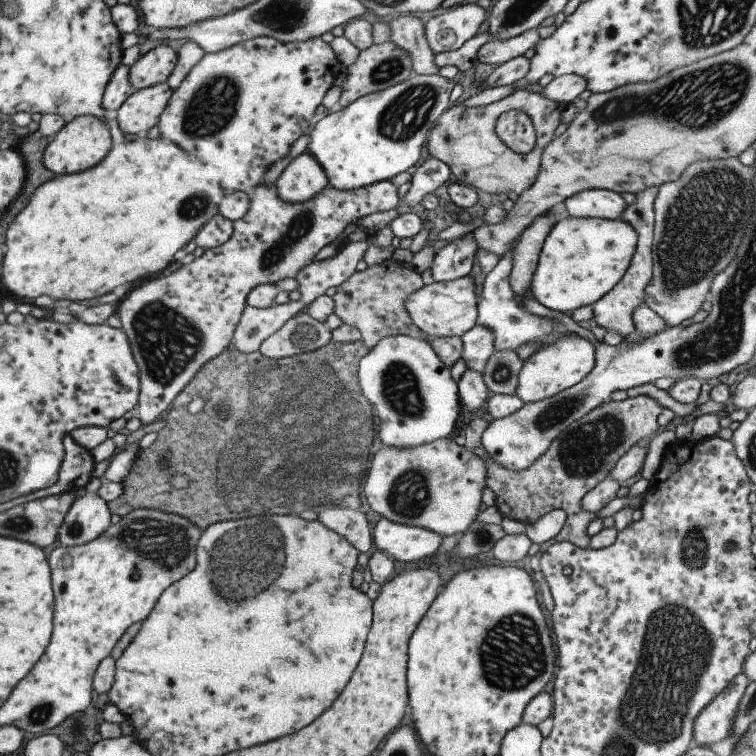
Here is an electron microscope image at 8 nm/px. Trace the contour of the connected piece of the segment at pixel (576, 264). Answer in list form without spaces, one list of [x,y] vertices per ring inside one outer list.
[[[567,217],[555,222],[539,251],[529,293],[541,306],[566,314],[580,306],[592,305],[625,274],[636,238],[635,230],[620,218]]]

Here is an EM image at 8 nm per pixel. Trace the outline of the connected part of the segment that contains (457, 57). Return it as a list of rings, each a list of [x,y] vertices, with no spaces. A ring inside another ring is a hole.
[[[486,32],[476,34],[457,48],[447,52],[438,52],[433,56],[433,63],[438,67],[452,65],[459,71],[465,71],[476,63],[477,50],[487,42],[490,34]]]

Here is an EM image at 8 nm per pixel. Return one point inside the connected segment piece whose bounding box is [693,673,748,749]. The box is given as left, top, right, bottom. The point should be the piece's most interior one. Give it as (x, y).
(712, 727)

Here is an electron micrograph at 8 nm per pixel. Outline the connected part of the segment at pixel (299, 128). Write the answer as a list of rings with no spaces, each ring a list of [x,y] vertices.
[[[257,37],[238,42],[219,52],[211,54],[204,53],[201,60],[187,72],[187,76],[183,78],[181,84],[172,90],[169,100],[159,116],[159,134],[161,134],[161,138],[165,138],[165,140],[177,144],[181,150],[187,151],[187,154],[195,156],[201,164],[211,162],[211,166],[221,172],[219,184],[221,184],[225,190],[229,190],[229,192],[241,191],[245,194],[249,194],[259,182],[262,182],[262,177],[266,174],[267,168],[270,168],[271,164],[275,164],[277,160],[285,158],[285,156],[289,154],[289,146],[291,146],[299,136],[309,132],[308,122],[311,122],[311,118],[313,118],[313,114],[315,114],[315,108],[321,104],[325,92],[332,86],[333,76],[336,74],[336,69],[339,66],[339,62],[337,58],[335,58],[330,44],[325,43],[320,37],[310,38],[301,42],[288,43],[276,41],[271,37]]]

